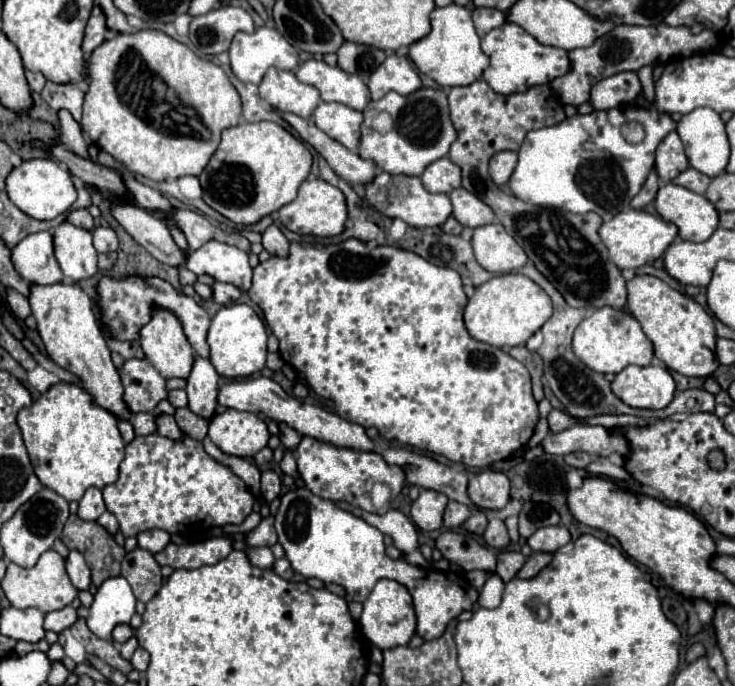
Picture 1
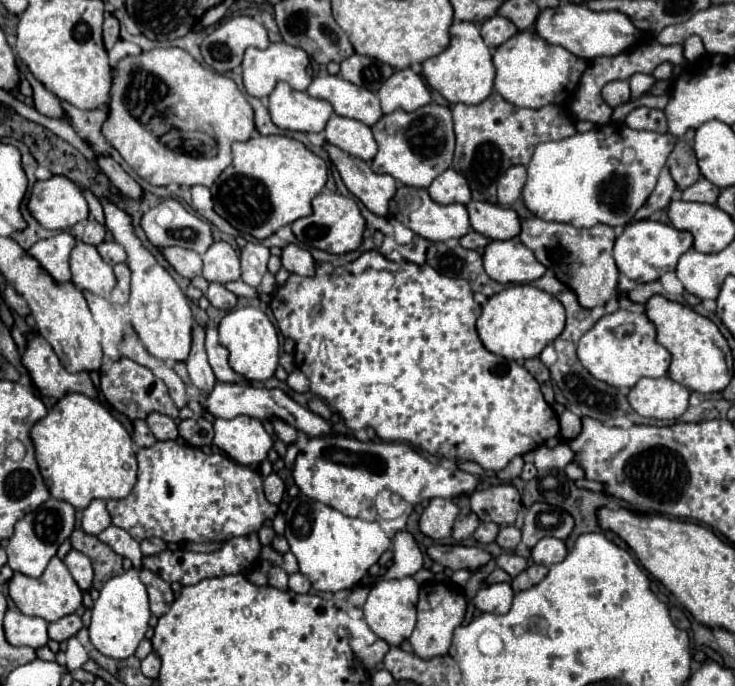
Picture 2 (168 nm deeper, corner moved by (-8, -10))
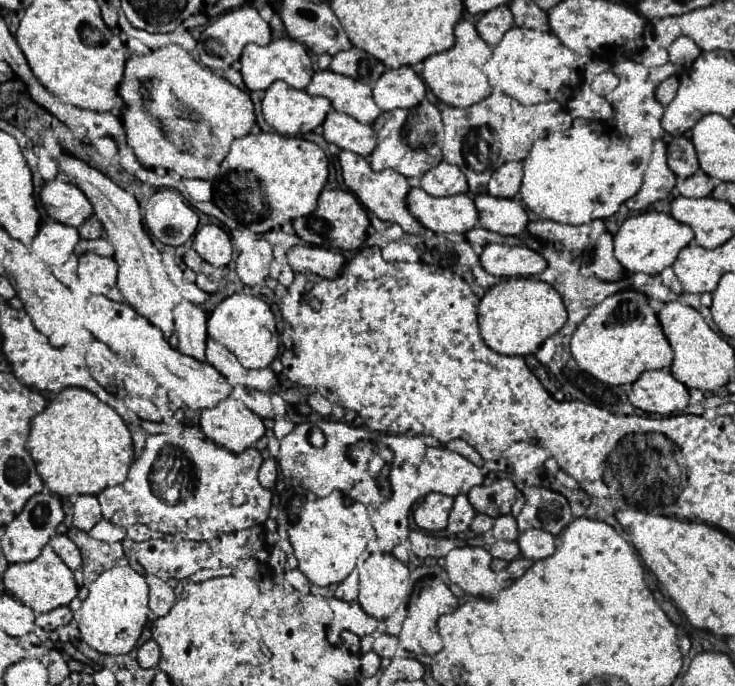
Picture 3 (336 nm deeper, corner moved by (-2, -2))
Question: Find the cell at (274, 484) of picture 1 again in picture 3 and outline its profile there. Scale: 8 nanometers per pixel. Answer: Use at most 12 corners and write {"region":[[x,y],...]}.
{"region":[[266,460],[260,468],[260,484],[270,488],[276,478],[276,462]]}

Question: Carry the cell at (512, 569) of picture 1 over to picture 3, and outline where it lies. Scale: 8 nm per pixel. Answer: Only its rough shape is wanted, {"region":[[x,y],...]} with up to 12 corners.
{"region":[[498,540],[490,554],[512,562],[520,556],[518,542]]}

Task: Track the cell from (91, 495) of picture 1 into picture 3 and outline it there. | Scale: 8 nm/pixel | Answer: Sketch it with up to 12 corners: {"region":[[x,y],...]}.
{"region":[[92,494],[74,500],[74,524],[90,530],[102,520],[98,498]]}

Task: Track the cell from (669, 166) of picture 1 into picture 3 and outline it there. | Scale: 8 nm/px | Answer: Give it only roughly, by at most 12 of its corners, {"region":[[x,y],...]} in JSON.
{"region":[[686,136],[668,146],[668,168],[678,178],[698,170],[696,150]]}

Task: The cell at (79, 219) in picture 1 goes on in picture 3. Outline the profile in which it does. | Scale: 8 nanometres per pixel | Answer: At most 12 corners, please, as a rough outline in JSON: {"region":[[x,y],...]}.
{"region":[[94,214],[78,226],[80,238],[102,236],[100,220]]}

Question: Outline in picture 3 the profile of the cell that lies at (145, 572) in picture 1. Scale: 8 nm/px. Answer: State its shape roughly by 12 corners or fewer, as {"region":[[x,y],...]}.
{"region":[[144,574],[150,588],[148,608],[164,616],[174,602],[166,580]]}

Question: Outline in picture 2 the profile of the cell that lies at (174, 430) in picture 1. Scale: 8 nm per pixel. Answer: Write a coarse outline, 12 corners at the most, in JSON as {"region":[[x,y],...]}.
{"region":[[150,412],[146,424],[158,440],[178,438],[170,416]]}

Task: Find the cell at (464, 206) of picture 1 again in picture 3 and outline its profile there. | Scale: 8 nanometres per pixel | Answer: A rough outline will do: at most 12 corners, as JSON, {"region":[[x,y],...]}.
{"region":[[476,194],[478,226],[504,236],[524,232],[516,200]]}

